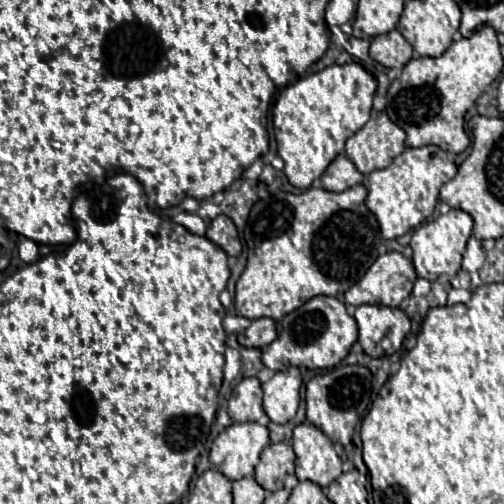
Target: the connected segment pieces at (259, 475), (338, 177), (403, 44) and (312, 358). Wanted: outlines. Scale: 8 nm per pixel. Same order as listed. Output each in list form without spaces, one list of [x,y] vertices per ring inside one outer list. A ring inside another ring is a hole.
[[[286,443],[268,445],[262,455],[260,463],[256,465],[256,483],[262,485],[266,491],[278,491],[284,487],[286,475],[294,473],[294,451]]]
[[[338,155],[322,175],[322,187],[326,191],[346,191],[362,183],[364,175],[358,173],[354,163],[346,155]]]
[[[394,29],[374,37],[370,43],[370,57],[384,67],[404,67],[414,55],[412,45]]]
[[[318,295],[300,309],[282,317],[276,323],[276,331],[276,341],[262,349],[262,363],[272,371],[282,371],[288,367],[312,369],[312,365],[316,369],[332,369],[348,355],[350,347],[358,339],[358,325],[354,317],[346,313],[344,303],[326,295]]]

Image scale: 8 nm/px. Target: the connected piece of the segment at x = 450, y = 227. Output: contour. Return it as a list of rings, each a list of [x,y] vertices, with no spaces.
[[[450,209],[448,213],[420,225],[410,241],[412,247],[412,263],[418,273],[418,277],[424,277],[428,281],[436,281],[440,275],[454,277],[460,271],[462,253],[466,249],[466,241],[472,235],[472,217],[464,213],[462,209]]]

